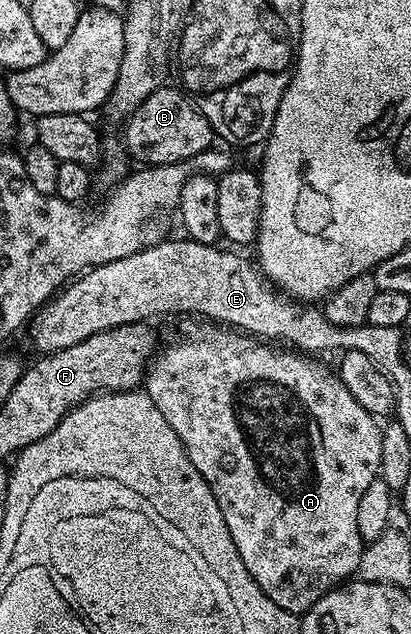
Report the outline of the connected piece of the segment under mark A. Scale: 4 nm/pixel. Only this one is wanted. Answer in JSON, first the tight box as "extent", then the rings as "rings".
{"extent":[142,318,384,618],"rings":[[[188,318],[184,325],[180,328],[180,333],[176,336],[176,341],[169,346],[168,349],[161,351],[152,357],[144,377],[142,385],[143,391],[154,402],[154,406],[158,406],[158,410],[162,414],[162,418],[166,418],[166,422],[170,422],[170,427],[174,430],[174,434],[178,434],[178,438],[182,442],[182,446],[186,450],[190,462],[194,462],[194,470],[198,470],[198,474],[202,474],[202,478],[206,478],[206,482],[210,486],[210,490],[214,494],[214,498],[218,502],[218,510],[222,510],[222,518],[226,518],[226,530],[230,530],[230,538],[234,538],[234,546],[238,546],[238,554],[245,564],[246,570],[250,570],[250,578],[254,578],[254,582],[258,582],[258,586],[266,594],[266,598],[270,598],[270,602],[274,602],[278,606],[282,606],[282,610],[286,610],[290,614],[294,614],[298,618],[303,616],[305,612],[310,610],[310,606],[314,606],[314,602],[318,602],[318,598],[325,596],[327,592],[333,588],[339,588],[349,578],[356,576],[356,567],[364,553],[365,540],[362,534],[358,534],[358,502],[362,499],[362,493],[370,486],[370,482],[374,482],[381,475],[380,463],[382,458],[382,438],[384,437],[381,425],[376,425],[376,420],[359,404],[357,393],[346,390],[346,386],[340,381],[339,375],[335,371],[332,372],[324,364],[319,364],[319,359],[313,358],[308,354],[301,354],[296,350],[284,350],[288,352],[275,352],[273,345],[268,342],[261,342],[259,339],[253,338],[247,334],[241,334],[239,331],[233,330],[228,326],[221,326],[215,322],[201,322],[196,318]]]}

